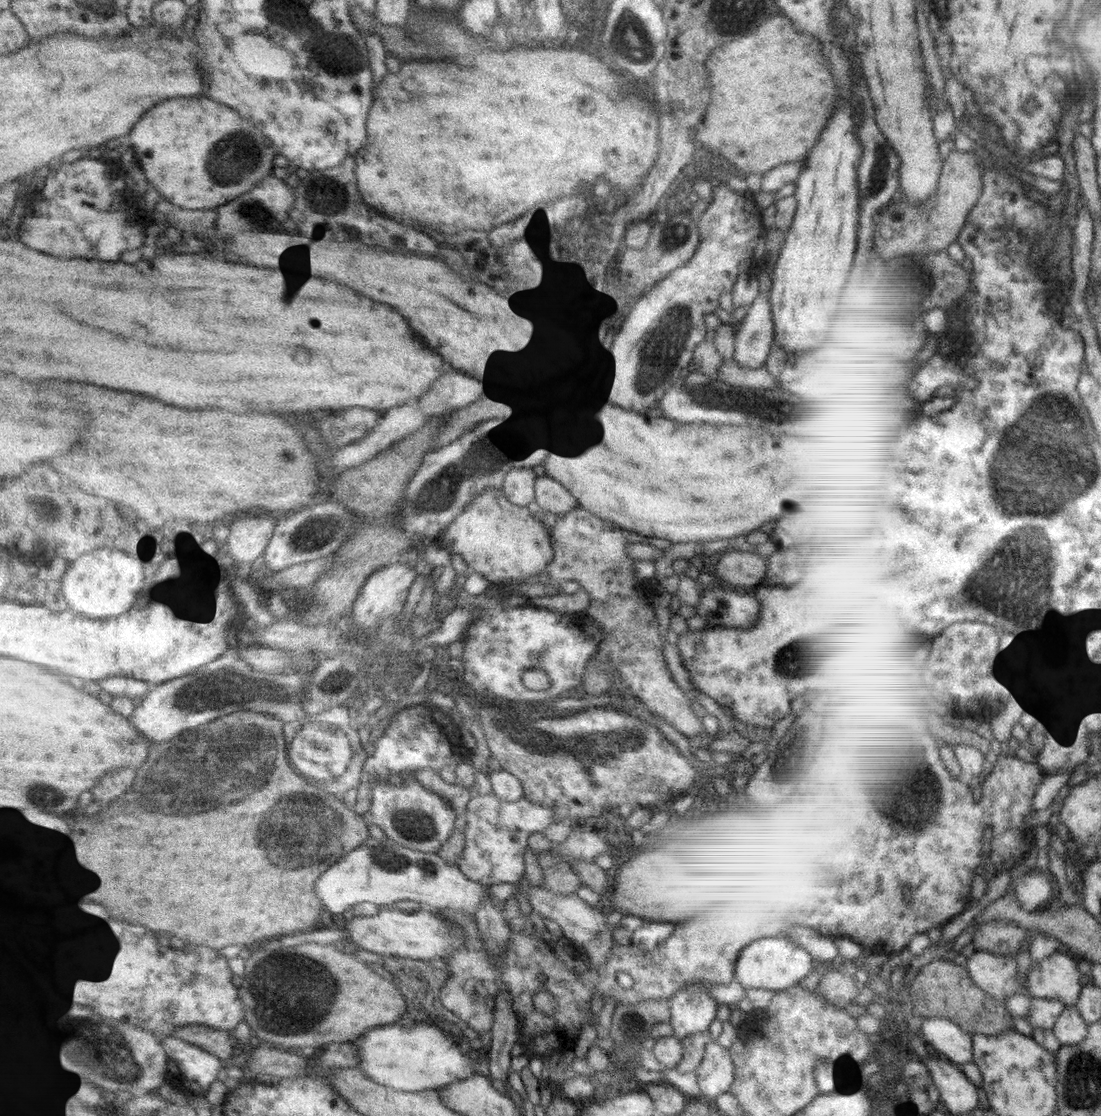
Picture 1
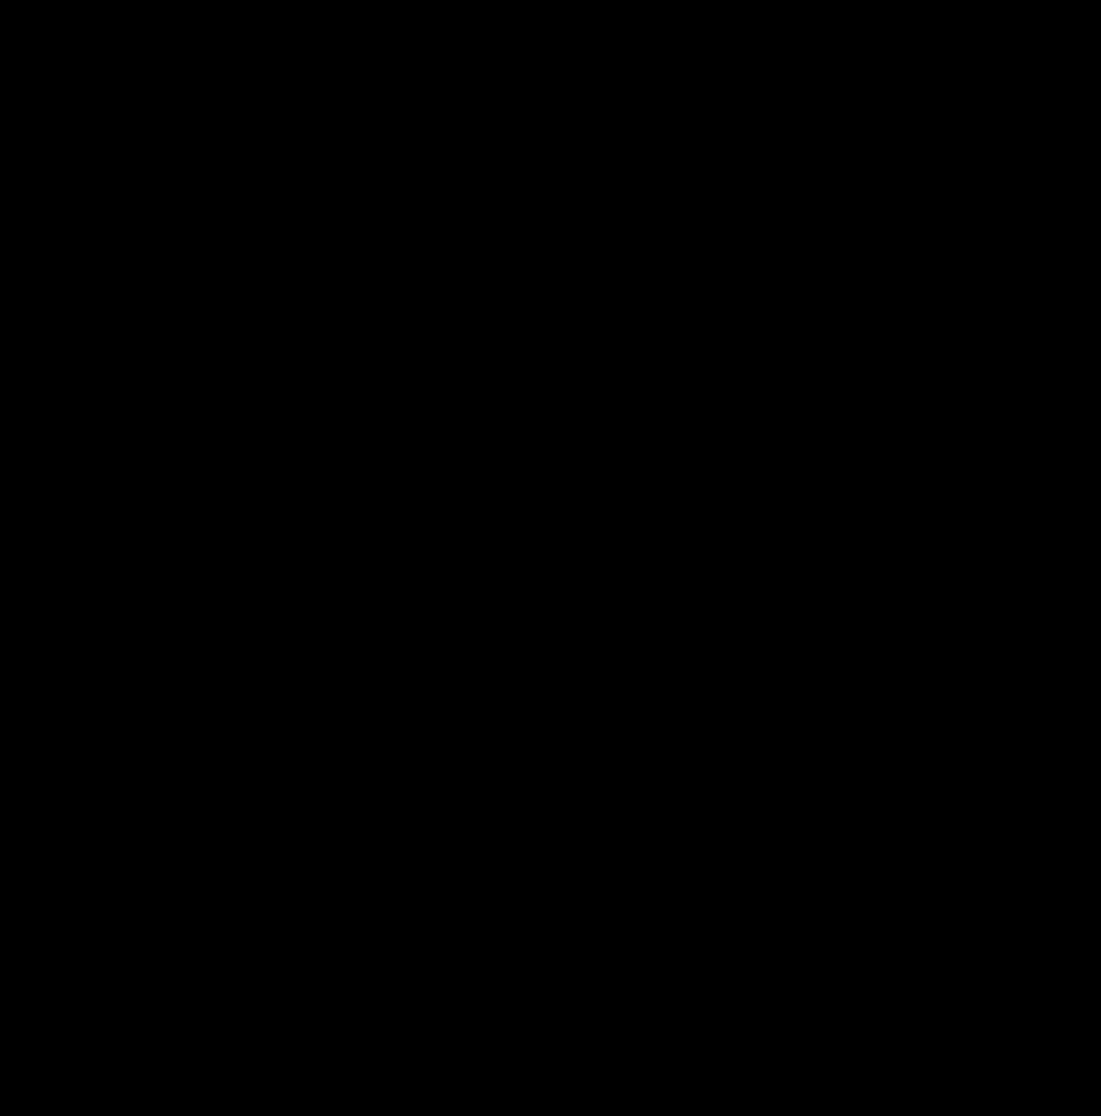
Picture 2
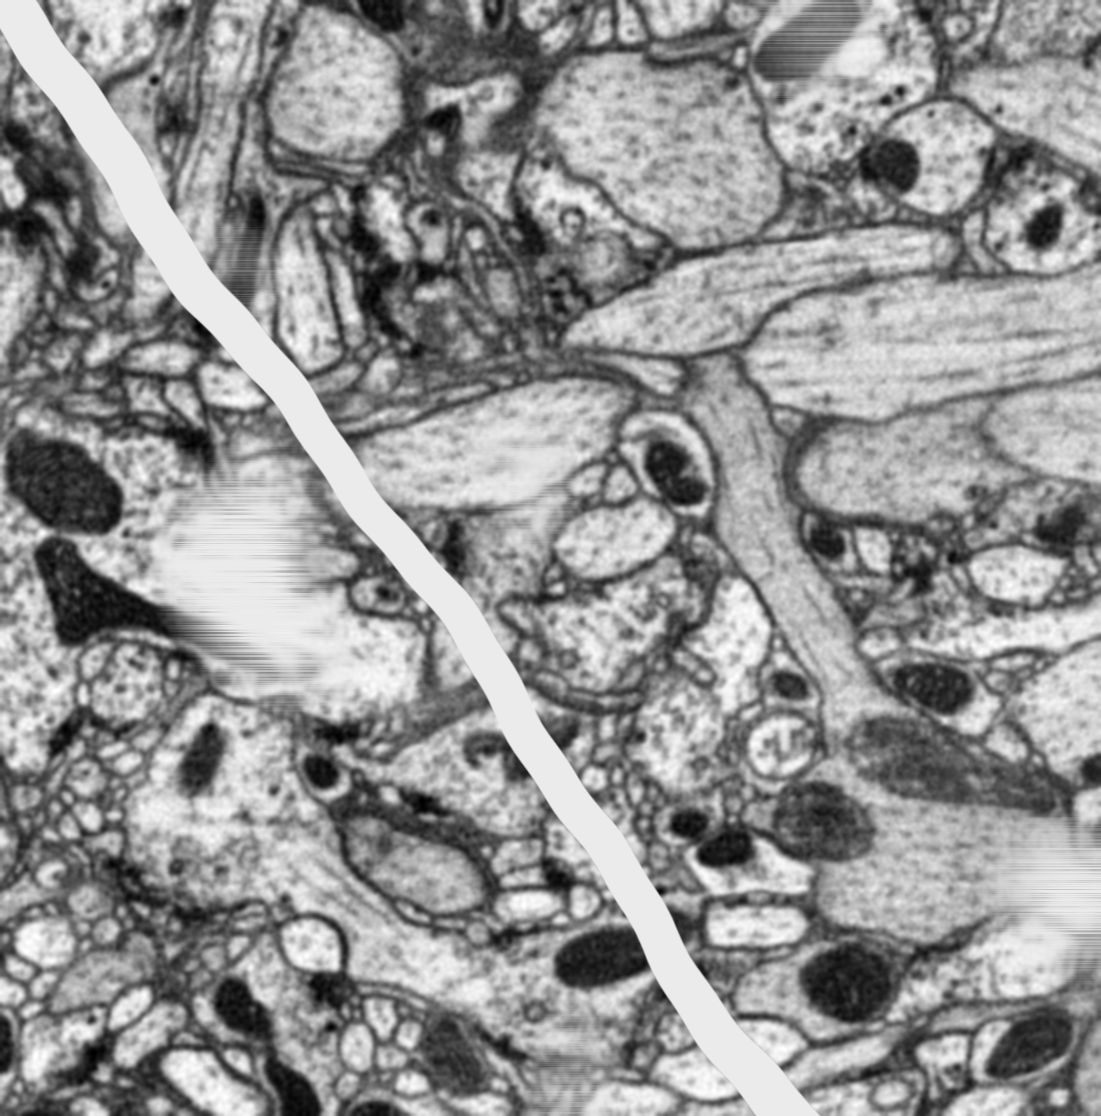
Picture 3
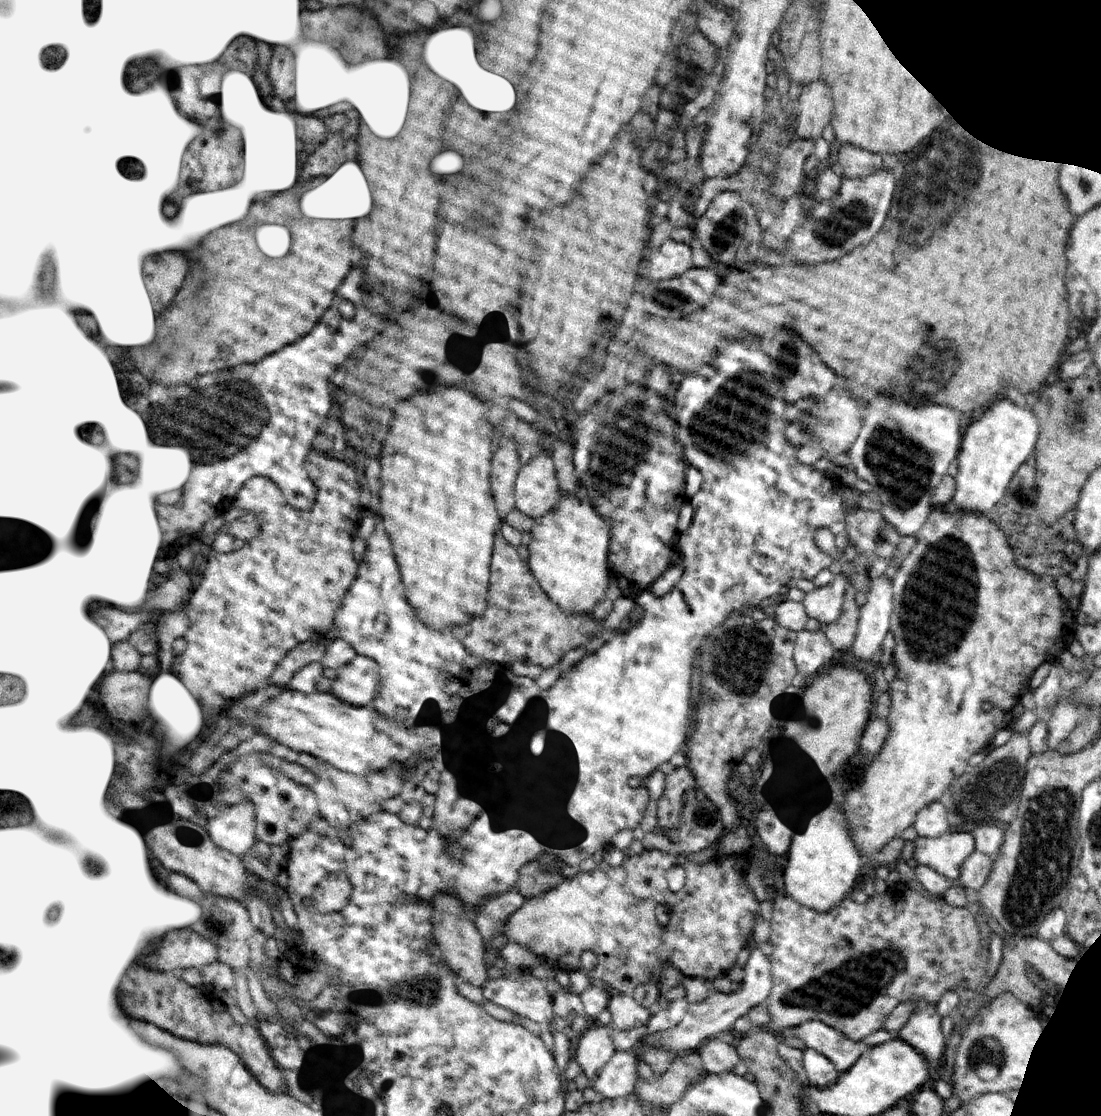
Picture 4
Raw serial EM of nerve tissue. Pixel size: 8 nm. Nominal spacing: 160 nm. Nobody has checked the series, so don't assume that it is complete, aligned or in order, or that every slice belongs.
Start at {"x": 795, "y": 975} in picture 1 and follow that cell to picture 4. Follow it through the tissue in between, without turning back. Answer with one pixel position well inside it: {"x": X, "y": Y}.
{"x": 823, "y": 863}

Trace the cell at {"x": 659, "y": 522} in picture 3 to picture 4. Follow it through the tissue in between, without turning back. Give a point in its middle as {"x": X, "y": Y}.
{"x": 568, "y": 556}

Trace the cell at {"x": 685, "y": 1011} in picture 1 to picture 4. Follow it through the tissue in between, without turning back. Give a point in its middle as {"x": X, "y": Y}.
{"x": 945, "y": 856}

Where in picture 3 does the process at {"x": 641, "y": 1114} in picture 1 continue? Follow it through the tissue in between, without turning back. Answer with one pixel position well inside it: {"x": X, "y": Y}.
{"x": 490, "y": 1107}

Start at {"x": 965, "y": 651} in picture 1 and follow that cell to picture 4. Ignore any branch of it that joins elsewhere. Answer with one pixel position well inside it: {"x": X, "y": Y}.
{"x": 526, "y": 995}

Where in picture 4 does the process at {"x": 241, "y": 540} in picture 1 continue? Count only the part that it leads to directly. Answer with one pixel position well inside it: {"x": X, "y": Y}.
{"x": 672, "y": 260}

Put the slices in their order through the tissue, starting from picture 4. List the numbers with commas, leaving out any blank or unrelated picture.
4, 3, 1

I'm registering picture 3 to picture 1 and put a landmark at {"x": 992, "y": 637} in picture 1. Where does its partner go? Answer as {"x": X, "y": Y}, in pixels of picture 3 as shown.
{"x": 106, "y": 654}

